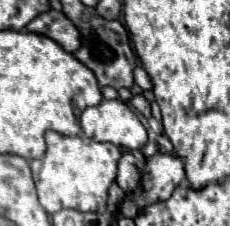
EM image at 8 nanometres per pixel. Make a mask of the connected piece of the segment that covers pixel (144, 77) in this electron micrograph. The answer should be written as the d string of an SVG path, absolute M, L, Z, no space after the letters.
M140 66L134 70L134 82L136 82L142 90L152 90L152 80L150 80L150 76L146 74L146 70L140 68Z

